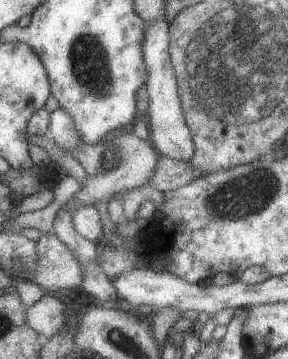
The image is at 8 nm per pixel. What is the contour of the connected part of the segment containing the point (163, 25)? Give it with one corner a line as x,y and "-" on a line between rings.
169,19
148,21
148,30
145,31
143,62
149,77
149,83
146,85
149,95
149,107
146,116
150,123
150,140
161,156
190,162
195,155
196,147
191,128
186,122
183,101
179,93
178,75
170,52
170,22

